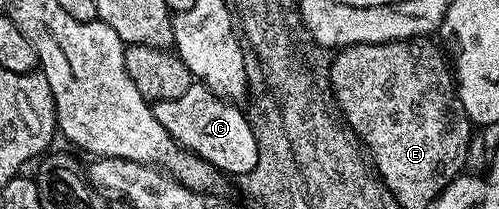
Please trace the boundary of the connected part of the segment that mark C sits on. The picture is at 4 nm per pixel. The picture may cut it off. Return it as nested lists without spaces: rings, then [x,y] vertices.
[[[193,84],[182,96],[155,103],[152,111],[178,145],[206,160],[221,175],[246,176],[258,164],[259,144],[253,123],[236,106],[235,101],[220,98],[203,84]]]

